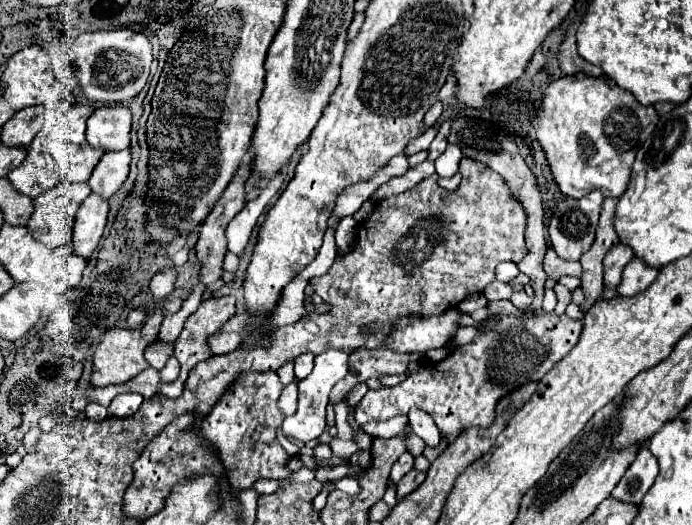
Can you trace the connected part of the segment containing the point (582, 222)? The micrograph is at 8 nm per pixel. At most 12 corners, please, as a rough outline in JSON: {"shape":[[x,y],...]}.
{"shape":[[599,190],[565,198],[549,222],[553,250],[579,260],[595,240]]}

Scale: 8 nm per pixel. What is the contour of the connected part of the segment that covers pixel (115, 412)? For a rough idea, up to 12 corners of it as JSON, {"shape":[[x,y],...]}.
{"shape":[[119,394],[109,404],[109,416],[125,418],[139,410],[143,396]]}

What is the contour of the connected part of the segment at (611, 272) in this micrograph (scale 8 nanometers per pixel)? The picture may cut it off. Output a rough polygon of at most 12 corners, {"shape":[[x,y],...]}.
{"shape":[[617,244],[607,252],[605,286],[619,286],[631,248]]}

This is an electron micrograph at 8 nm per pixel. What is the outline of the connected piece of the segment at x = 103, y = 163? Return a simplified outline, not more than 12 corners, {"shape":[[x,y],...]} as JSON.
{"shape":[[105,152],[87,184],[109,200],[129,174],[131,152]]}

